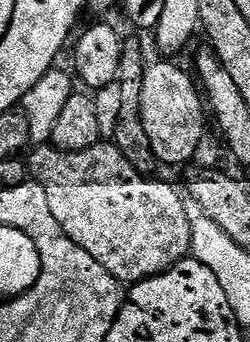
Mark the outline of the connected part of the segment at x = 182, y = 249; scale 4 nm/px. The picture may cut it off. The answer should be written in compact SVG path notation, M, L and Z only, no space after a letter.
M41 143L34 149L37 150L33 154L31 154L32 152L28 154L27 169L31 174L32 180L41 185L43 191L47 191L47 203L51 206L51 215L55 215L59 227L63 227L63 231L67 236L75 243L79 243L79 247L83 247L83 251L87 251L87 255L91 255L91 259L95 259L103 267L107 267L107 271L111 271L111 275L116 281L122 283L145 281L155 274L163 273L170 269L171 266L177 265L178 262L184 260L190 254L192 243L191 225L189 225L187 217L184 196L180 196L171 184L155 179L156 177L147 176L144 173L140 173L135 167L131 167L131 163L125 158L123 151L119 151L116 145L112 143L98 143L87 147L83 151L63 151L62 149L55 148L52 143Z

